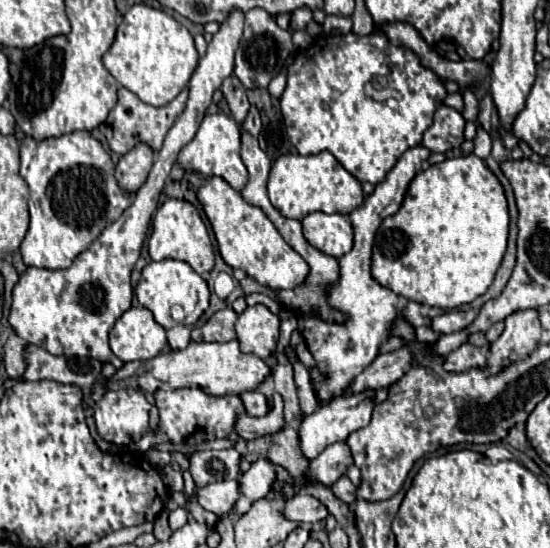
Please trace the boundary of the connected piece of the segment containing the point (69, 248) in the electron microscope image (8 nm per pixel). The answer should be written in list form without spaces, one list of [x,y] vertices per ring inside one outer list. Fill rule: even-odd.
[[[90,131],[64,133],[62,137],[50,137],[36,141],[26,137],[20,143],[20,175],[30,187],[30,227],[20,245],[20,253],[26,265],[44,269],[66,269],[72,261],[90,247],[90,243],[132,203],[132,193],[126,193],[116,181],[116,165],[110,153],[102,147]]]

